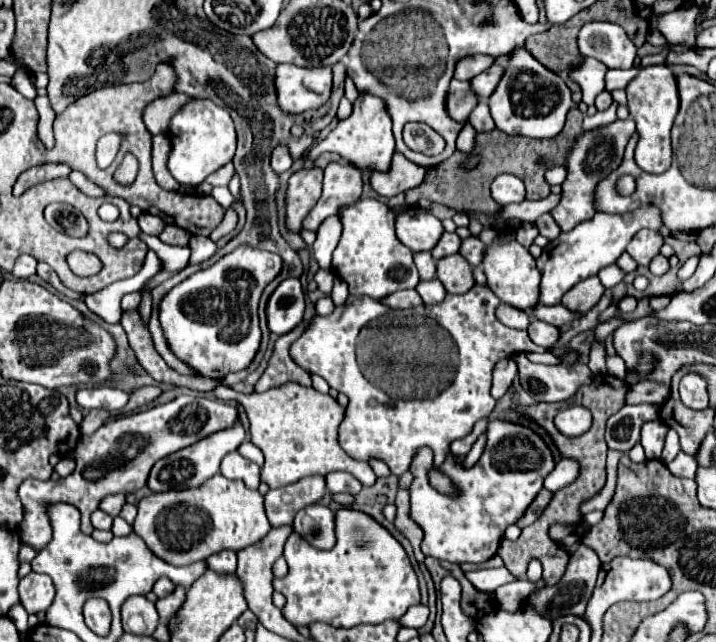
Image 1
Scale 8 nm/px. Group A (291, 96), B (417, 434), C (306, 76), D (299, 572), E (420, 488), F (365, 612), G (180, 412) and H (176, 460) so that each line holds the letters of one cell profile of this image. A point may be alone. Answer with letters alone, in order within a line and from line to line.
A C
B
D F
E
G
H

